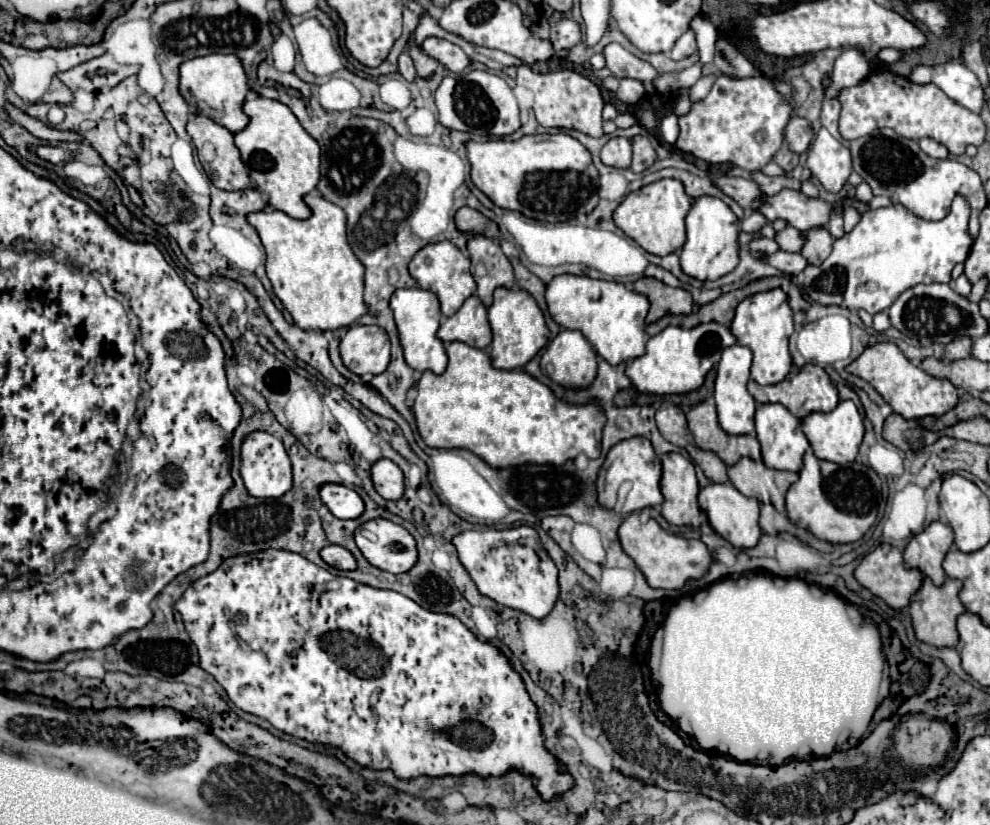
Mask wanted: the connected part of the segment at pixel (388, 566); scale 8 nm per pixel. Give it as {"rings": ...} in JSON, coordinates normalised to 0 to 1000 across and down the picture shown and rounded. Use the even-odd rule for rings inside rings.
{"rings":[[[375,629],[367,634],[359,644],[359,658],[377,687],[393,695],[409,695],[421,680],[419,653],[409,639],[393,629]],[[366,641],[375,646],[366,646]]]}

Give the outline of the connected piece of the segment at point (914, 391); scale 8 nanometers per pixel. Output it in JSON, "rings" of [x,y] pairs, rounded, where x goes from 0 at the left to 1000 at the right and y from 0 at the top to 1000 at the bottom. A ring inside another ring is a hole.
{"rings":[[[902,416],[878,418],[864,438],[854,445],[854,450],[874,459],[902,493],[902,498],[914,508],[930,508],[936,503],[948,505],[967,491],[967,472],[959,462],[944,459],[932,447],[924,445]]]}

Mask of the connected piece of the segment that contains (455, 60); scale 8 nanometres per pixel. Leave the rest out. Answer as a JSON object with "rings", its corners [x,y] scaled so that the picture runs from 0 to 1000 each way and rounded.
{"rings":[[[433,45],[433,47],[427,50],[425,62],[429,67],[441,72],[445,79],[449,79],[458,88],[466,88],[474,79],[474,69],[468,64],[468,59],[449,50],[449,47]]]}

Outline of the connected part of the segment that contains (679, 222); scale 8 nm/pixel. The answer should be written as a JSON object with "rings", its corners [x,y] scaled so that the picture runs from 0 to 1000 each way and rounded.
{"rings":[[[668,217],[635,234],[619,258],[621,273],[652,304],[660,309],[676,309],[688,302],[692,295],[692,261],[698,251],[692,229],[682,217]]]}

